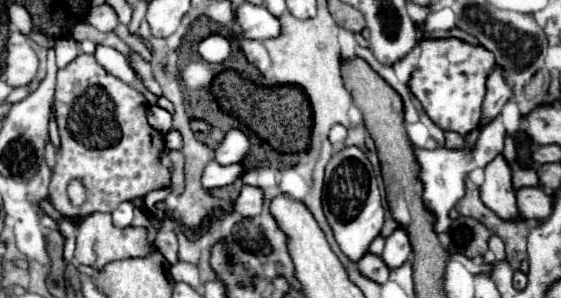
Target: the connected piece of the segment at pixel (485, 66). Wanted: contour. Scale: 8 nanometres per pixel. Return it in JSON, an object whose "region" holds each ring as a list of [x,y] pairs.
{"region":[[[422,37],[418,39],[418,45],[422,53],[410,75],[408,89],[420,101],[424,113],[442,131],[454,131],[466,137],[470,131],[480,127],[482,103],[486,97],[486,79],[494,67],[494,53],[482,45],[472,45],[456,37]]]}

